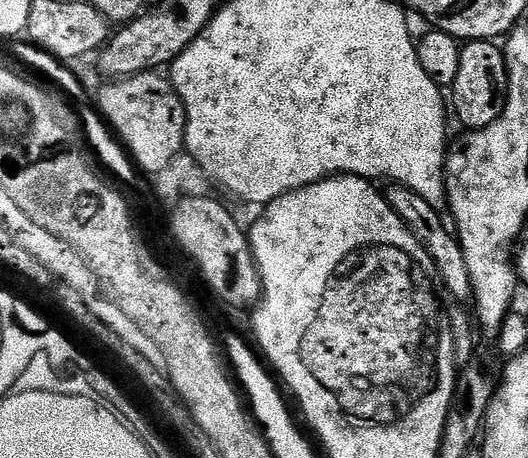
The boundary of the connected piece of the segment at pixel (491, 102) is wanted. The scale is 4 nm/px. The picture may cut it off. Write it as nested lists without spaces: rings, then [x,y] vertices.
[[[491,40],[467,42],[460,50],[458,73],[450,86],[450,105],[456,108],[456,117],[465,125],[463,128],[471,131],[494,123],[504,107],[507,91],[508,72],[501,46]]]

